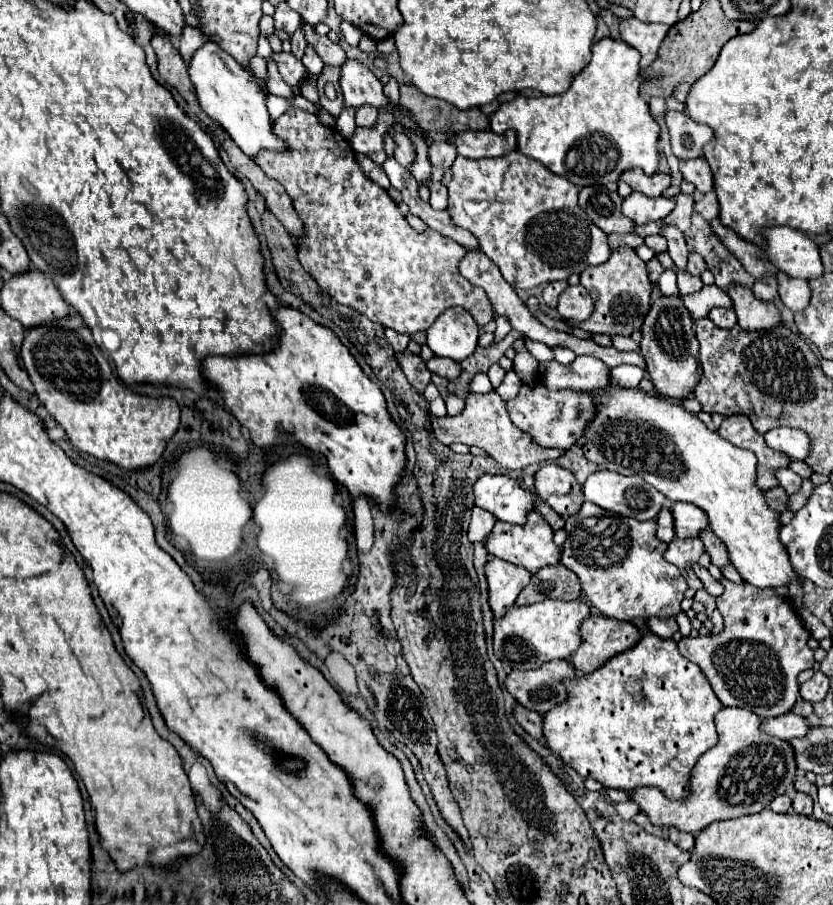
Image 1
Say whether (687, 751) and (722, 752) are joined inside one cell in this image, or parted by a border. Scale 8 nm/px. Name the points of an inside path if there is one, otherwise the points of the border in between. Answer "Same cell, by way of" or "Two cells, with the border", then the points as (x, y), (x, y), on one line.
Two cells, with the border (690, 791), (692, 772), (696, 767), (697, 761), (705, 751), (708, 751), (719, 742), (719, 734), (714, 722), (715, 715), (718, 713)

